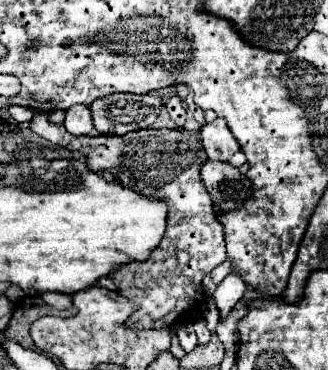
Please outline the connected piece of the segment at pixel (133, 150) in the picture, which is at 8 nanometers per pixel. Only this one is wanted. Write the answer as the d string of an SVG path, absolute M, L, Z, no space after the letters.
M35 114L31 130L57 146L83 152L87 156L87 166L93 172L105 168L117 182L143 196L159 198L169 204L167 232L149 260L131 262L111 274L113 282L119 286L119 294L139 304L139 310L129 318L127 326L131 330L169 328L189 314L195 316L205 306L201 280L227 256L223 226L217 224L211 210L213 200L201 184L199 170L209 158L205 156L205 148L201 148L199 134L179 128L145 128L125 136L73 136L63 124L51 124L47 114Z

